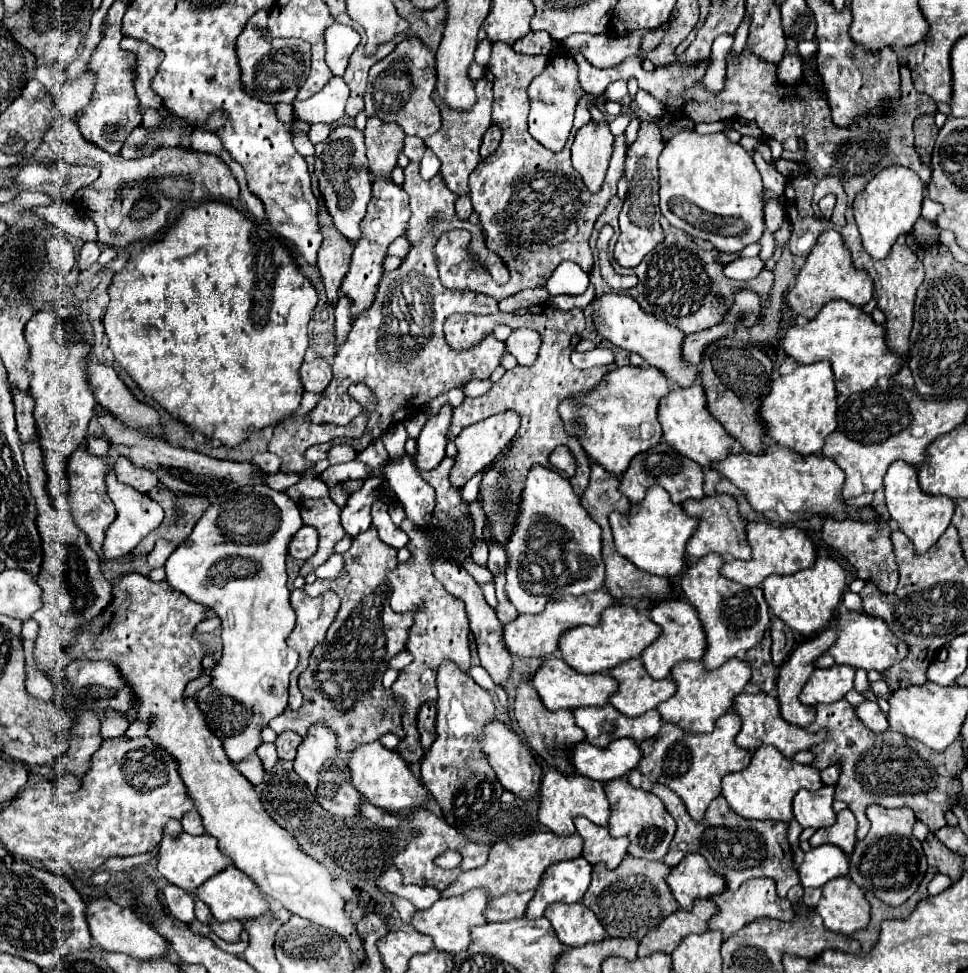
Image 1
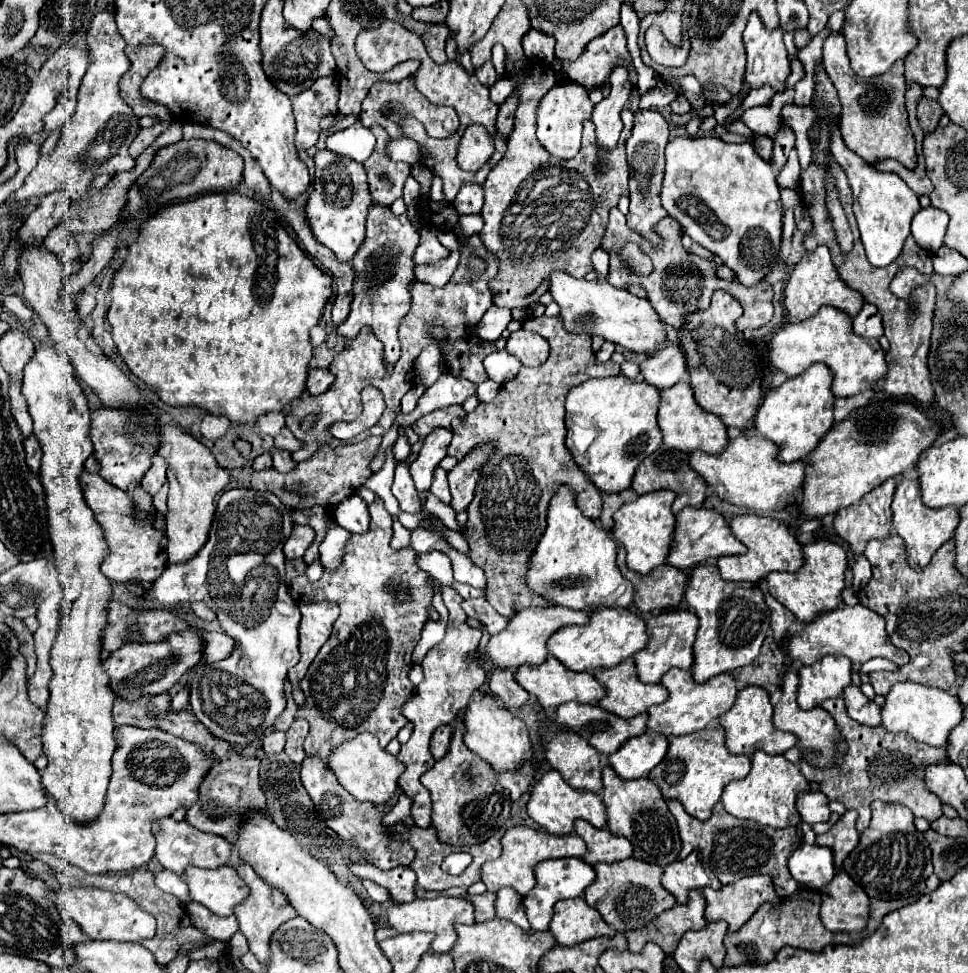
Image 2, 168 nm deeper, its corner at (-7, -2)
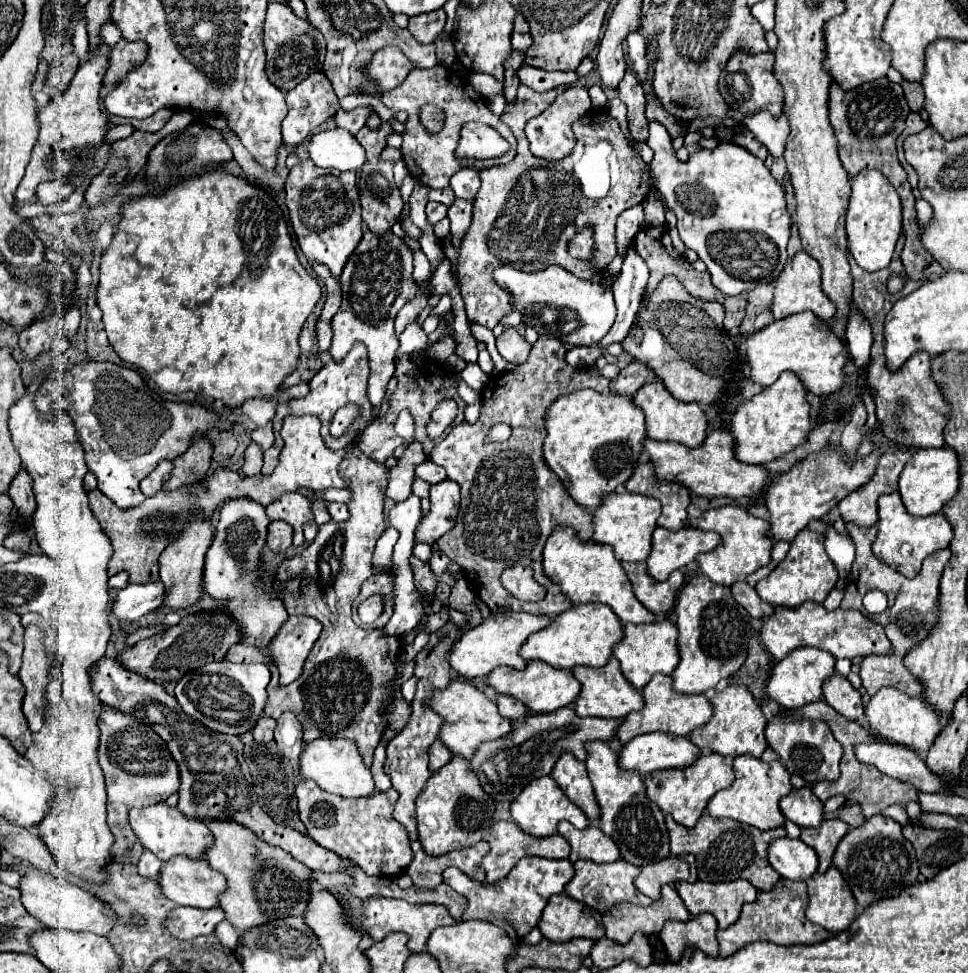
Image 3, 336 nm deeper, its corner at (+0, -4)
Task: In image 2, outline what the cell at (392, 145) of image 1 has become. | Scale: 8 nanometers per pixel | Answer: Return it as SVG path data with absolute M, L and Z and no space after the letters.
M373 125L371 133L377 137L377 145L371 157L365 161L371 197L375 203L391 205L395 199L403 195L403 185L405 185L405 179L409 177L411 165L389 159L387 145L391 137L381 125Z

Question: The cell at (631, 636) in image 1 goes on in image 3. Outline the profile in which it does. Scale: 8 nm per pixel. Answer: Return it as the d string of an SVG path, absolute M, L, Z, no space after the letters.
M586 603L562 611L552 619L548 627L530 635L524 641L524 647L520 647L522 649L520 655L526 661L540 659L558 669L572 669L574 665L602 667L608 663L612 647L620 639L622 639L622 625L620 619L614 615L614 611L610 611L610 607L604 607L602 603Z

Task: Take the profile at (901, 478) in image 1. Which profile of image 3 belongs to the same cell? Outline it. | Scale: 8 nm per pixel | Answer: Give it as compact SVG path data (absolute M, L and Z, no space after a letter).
M890 493L890 495L882 495L878 499L878 523L876 523L878 535L872 543L872 551L874 555L890 565L892 569L896 569L898 573L902 573L904 577L912 579L918 575L922 561L932 555L934 551L946 549L952 541L952 527L950 523L944 519L942 513L932 515L932 517L912 517L906 507L902 505L902 499L898 493Z

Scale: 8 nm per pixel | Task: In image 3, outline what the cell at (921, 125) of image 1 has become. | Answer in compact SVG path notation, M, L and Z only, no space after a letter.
M902 81L900 83L904 89L904 97L908 101L908 107L912 111L920 111L924 107L924 91L920 83L912 83L912 81Z

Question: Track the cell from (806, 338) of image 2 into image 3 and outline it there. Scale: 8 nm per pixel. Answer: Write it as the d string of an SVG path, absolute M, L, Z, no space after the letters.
M810 311L774 321L768 327L752 333L746 339L746 359L750 365L750 379L762 387L772 385L782 371L796 373L804 383L804 389L814 395L834 393L846 381L846 375L842 371L848 359L846 345Z

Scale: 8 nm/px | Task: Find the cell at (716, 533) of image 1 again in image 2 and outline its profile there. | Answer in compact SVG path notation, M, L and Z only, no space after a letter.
M683 509L677 513L677 527L675 527L675 543L671 547L671 553L667 557L667 563L677 569L689 569L695 567L711 557L723 557L723 555L737 555L745 553L747 547L731 533L729 521L715 509Z

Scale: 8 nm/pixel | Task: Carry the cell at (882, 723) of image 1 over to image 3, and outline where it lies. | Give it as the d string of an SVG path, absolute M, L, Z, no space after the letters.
M834 673L824 681L822 685L824 699L828 701L830 707L834 707L838 713L842 713L850 721L864 721L864 705L858 689L852 687L852 683L840 675Z

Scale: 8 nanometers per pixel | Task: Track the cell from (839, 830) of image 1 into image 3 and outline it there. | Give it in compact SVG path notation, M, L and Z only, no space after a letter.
M828 819L820 827L802 829L800 839L818 853L818 859L820 859L818 871L820 873L824 873L832 865L832 855L838 847L838 841L848 833L848 829L850 829L848 823L844 823L840 819Z

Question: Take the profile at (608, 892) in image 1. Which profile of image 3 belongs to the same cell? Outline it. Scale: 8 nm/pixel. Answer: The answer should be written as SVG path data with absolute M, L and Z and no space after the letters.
M618 859L614 863L594 863L594 861L576 861L574 863L574 877L572 881L566 885L566 893L572 897L572 899L578 899L578 901L584 901L590 909L596 909L600 913L604 913L606 909L604 907L610 907L614 903L618 903L618 897L612 893L612 889L620 889L624 893L624 899L630 901L630 903L638 903L638 905L650 905L652 899L646 897L644 893L640 893L636 887L634 887L634 879L636 875L640 873L638 867L630 865L628 861L624 859Z

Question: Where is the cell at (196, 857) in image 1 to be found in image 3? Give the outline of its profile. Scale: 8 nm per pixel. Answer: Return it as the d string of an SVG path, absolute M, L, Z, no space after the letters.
M164 801L152 807L130 809L128 821L132 831L140 839L140 843L162 861L168 861L170 857L176 857L176 855L200 859L208 849L208 845L212 845L212 831L200 819L188 819L186 815L180 815L176 807L168 807Z

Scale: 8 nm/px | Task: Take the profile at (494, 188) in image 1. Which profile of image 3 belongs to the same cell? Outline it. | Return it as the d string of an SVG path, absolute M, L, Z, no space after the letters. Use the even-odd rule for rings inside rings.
M520 85L516 99L512 103L506 103L500 121L504 121L514 131L518 139L518 153L506 165L494 165L480 171L482 187L472 201L472 225L462 237L458 249L444 247L444 255L452 265L454 277L458 279L468 319L488 329L494 329L498 319L512 311L510 295L500 289L492 279L492 271L496 267L510 265L520 271L542 271L550 265L560 265L580 279L592 279L596 271L606 267L616 255L614 233L618 215L642 203L644 195L648 195L652 187L648 165L628 145L628 139L620 131L618 121L610 117L606 107L590 109L588 115L582 115L580 121L572 123L576 147L564 161L548 165L542 163L542 159L534 157L525 135L526 121L540 115L546 107L554 103L554 99L554 89L546 93L536 93L530 87ZM576 165L584 165L584 173L588 171L590 183L578 183ZM584 227L594 227L596 251L590 261L578 261L566 251L572 235Z

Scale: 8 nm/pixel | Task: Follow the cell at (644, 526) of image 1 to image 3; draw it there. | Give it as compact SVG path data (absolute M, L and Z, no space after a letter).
M628 491L608 493L602 497L600 507L594 511L592 541L610 545L618 561L646 561L652 547L652 531L660 517L660 501L644 495L632 495Z

